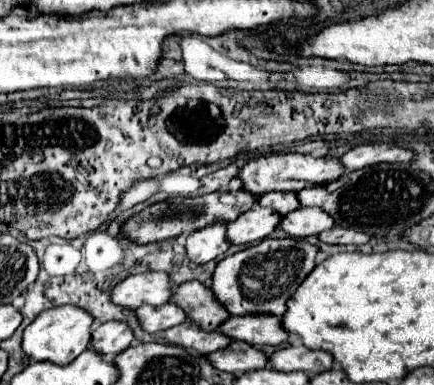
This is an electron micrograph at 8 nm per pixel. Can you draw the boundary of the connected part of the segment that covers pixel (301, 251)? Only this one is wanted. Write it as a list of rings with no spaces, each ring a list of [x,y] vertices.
[[[265,238],[237,254],[223,258],[215,272],[211,292],[225,310],[257,310],[257,312],[229,312],[229,314],[273,314],[283,316],[285,302],[315,268],[317,248],[305,240],[295,238]]]

